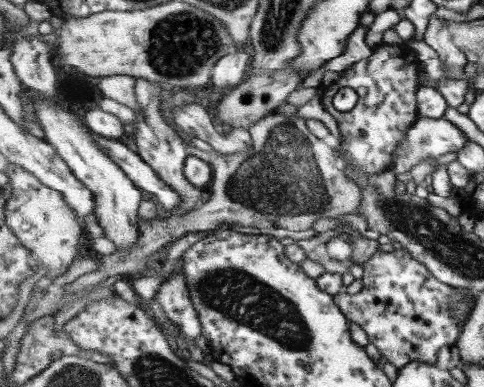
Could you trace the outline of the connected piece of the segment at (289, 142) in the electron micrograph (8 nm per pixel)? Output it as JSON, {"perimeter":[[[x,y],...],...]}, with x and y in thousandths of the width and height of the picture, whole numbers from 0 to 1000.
{"perimeter":[[[607,292],[599,300],[587,300],[583,295],[558,295],[554,302],[545,302],[545,307],[537,307],[533,318],[525,318],[521,328],[517,328],[517,341],[521,349],[521,377],[517,377],[517,395],[508,398],[479,398],[479,403],[467,403],[463,398],[444,393],[421,393],[419,388],[407,385],[403,377],[397,377],[388,372],[388,393],[393,393],[393,401],[397,403],[409,403],[413,413],[421,413],[421,419],[430,419],[430,424],[436,426],[440,444],[440,463],[436,465],[436,506],[430,514],[426,525],[417,525],[411,530],[409,537],[401,537],[401,543],[393,545],[393,550],[384,550],[380,556],[353,556],[351,561],[341,561],[339,566],[314,566],[312,571],[298,571],[291,568],[291,620],[281,625],[277,630],[277,641],[254,641],[252,646],[240,643],[233,654],[225,659],[211,659],[205,669],[205,687],[198,698],[169,708],[167,713],[159,716],[155,724],[151,724],[145,731],[145,749],[132,752],[128,767],[126,767],[126,786],[122,788],[120,801],[110,801],[101,814],[112,814],[118,804],[124,804],[124,798],[149,778],[151,757],[155,752],[167,752],[178,744],[188,744],[194,739],[205,721],[209,718],[221,718],[223,713],[240,713],[244,711],[256,711],[264,718],[273,718],[285,711],[285,705],[293,698],[298,698],[300,687],[300,667],[306,667],[310,656],[316,649],[331,646],[337,636],[345,636],[347,630],[353,630],[360,625],[360,620],[368,620],[370,615],[376,615],[376,610],[384,610],[386,605],[393,605],[393,599],[405,602],[405,599],[426,599],[436,594],[448,594],[448,589],[455,589],[459,584],[459,576],[471,576],[471,589],[475,589],[479,597],[504,602],[504,605],[562,605],[562,594],[566,589],[593,589],[595,594],[618,594],[628,592],[636,594],[636,589],[645,589],[645,579],[653,574],[653,568],[661,568],[661,563],[698,563],[698,558],[707,553],[740,553],[740,540],[744,540],[744,525],[748,525],[748,486],[736,475],[736,470],[727,470],[719,455],[715,455],[713,439],[705,434],[700,426],[700,416],[696,406],[692,403],[692,385],[688,385],[674,364],[657,357],[640,333],[636,331],[636,323],[632,320],[632,305],[620,305],[616,295]]]}

